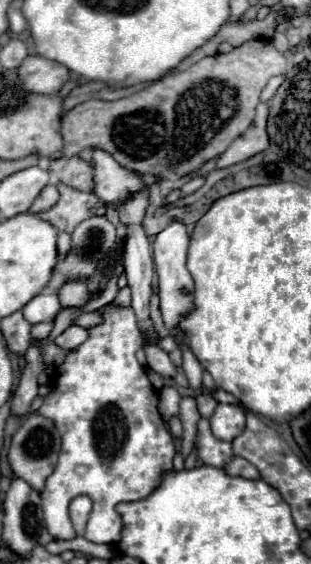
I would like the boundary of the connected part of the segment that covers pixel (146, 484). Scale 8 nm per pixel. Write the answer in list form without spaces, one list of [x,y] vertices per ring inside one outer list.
[[[108,303],[96,313],[102,317],[102,323],[88,327],[88,339],[76,349],[68,351],[62,365],[54,367],[52,391],[44,397],[44,403],[38,409],[42,417],[54,421],[62,435],[62,451],[58,455],[56,469],[48,477],[42,491],[42,509],[44,525],[54,539],[74,539],[76,533],[68,517],[68,505],[72,497],[88,495],[92,499],[92,513],[84,537],[92,543],[116,545],[116,539],[120,539],[120,515],[116,515],[116,503],[144,499],[144,495],[150,495],[152,487],[160,483],[162,473],[172,469],[176,449],[172,435],[168,433],[166,423],[158,411],[158,393],[148,381],[144,367],[136,359],[136,351],[146,341],[146,331],[138,327],[132,307],[118,307]]]

